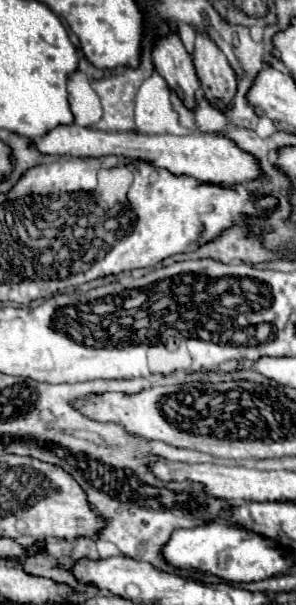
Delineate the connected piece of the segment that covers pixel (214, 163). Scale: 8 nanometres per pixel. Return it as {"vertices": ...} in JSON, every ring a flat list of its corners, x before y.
{"vertices":[[62,125,52,129,40,141,36,139,36,149,44,155,74,155,74,157,102,157,102,155,122,155,128,159,146,161,156,167,164,167,174,175,190,175,202,183,214,185,236,185,248,183,264,177,258,159,248,151,242,151,230,137,220,133,200,133,192,131,186,135,138,135,138,133,106,133,98,129,86,129,72,125]]}

